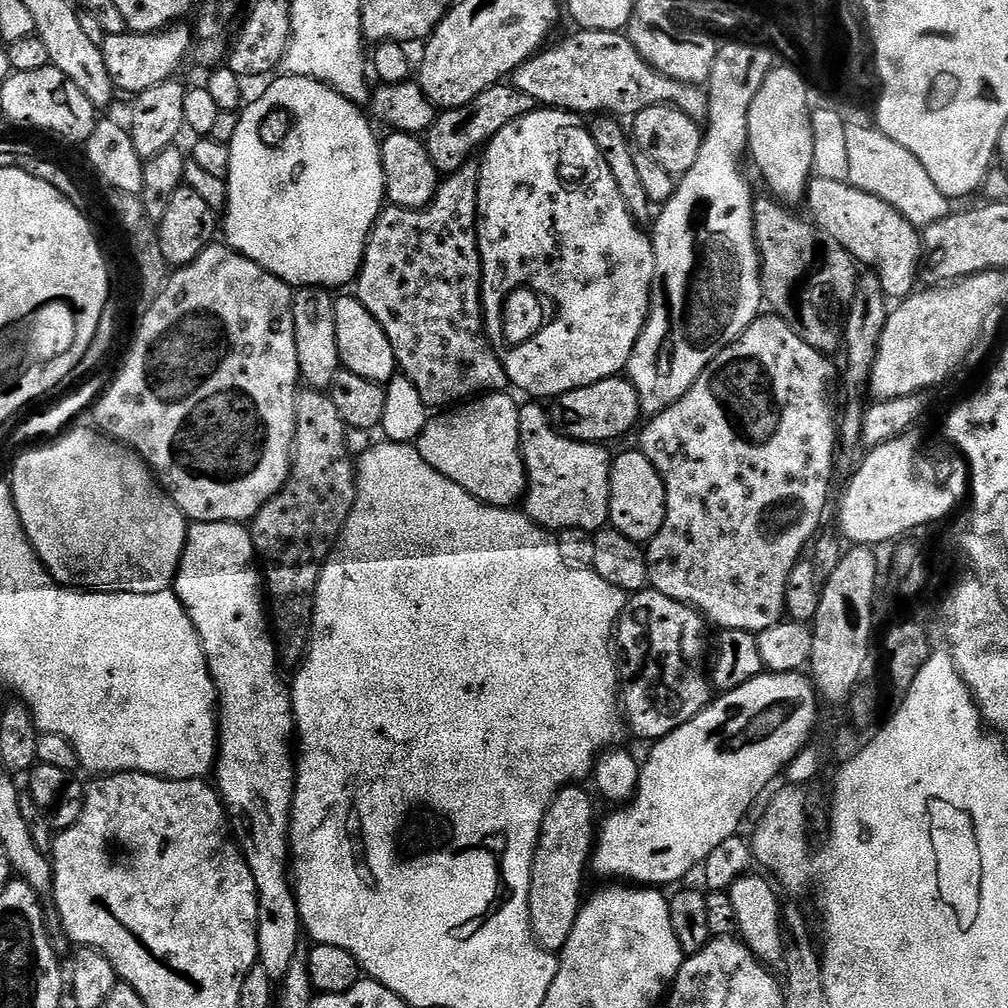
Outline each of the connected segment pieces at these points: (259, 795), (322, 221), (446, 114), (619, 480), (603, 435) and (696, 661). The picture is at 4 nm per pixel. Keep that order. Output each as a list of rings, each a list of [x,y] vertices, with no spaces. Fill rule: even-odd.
[[[193,523],[188,529],[188,541],[180,559],[180,568],[176,571],[174,591],[176,597],[182,602],[182,606],[187,610],[188,617],[194,622],[196,632],[200,636],[200,644],[204,647],[204,657],[208,663],[208,673],[212,675],[212,681],[216,687],[218,697],[218,755],[214,765],[214,777],[216,776],[217,780],[215,780],[215,783],[218,785],[222,803],[227,811],[234,839],[240,845],[240,851],[244,854],[244,860],[248,863],[250,870],[254,874],[254,882],[258,890],[258,964],[259,967],[266,970],[266,974],[270,974],[270,978],[274,982],[279,982],[283,980],[286,970],[290,970],[290,966],[296,960],[297,952],[301,951],[302,948],[302,944],[300,944],[300,936],[302,937],[300,911],[296,905],[296,893],[290,887],[290,849],[288,846],[288,828],[292,825],[292,799],[296,793],[294,717],[292,715],[292,693],[286,680],[280,677],[281,665],[278,663],[276,642],[273,633],[270,631],[270,616],[266,611],[266,588],[262,583],[262,573],[258,567],[256,547],[252,541],[251,531],[243,523]]]
[[[280,74],[276,81],[249,106],[239,113],[238,130],[234,130],[230,150],[230,174],[228,175],[228,202],[222,212],[222,236],[229,248],[241,252],[250,262],[258,262],[270,274],[285,280],[293,289],[326,288],[329,290],[344,290],[360,275],[360,268],[364,264],[364,251],[368,245],[368,235],[376,219],[386,207],[386,193],[384,190],[384,171],[380,157],[381,141],[376,140],[376,132],[372,129],[373,121],[366,115],[365,109],[353,100],[347,100],[342,93],[336,92],[328,84],[323,84],[310,78]]]
[[[501,82],[478,94],[478,98],[474,98],[466,106],[441,111],[426,133],[430,162],[434,162],[434,166],[442,174],[456,172],[463,164],[469,163],[475,157],[472,155],[476,151],[477,155],[507,124],[522,119],[536,107],[534,98]]]
[[[639,450],[624,452],[612,461],[610,474],[611,527],[626,538],[637,542],[651,542],[663,526],[668,509],[668,495],[660,472]]]
[[[623,375],[611,376],[594,386],[582,386],[566,394],[555,397],[550,415],[559,431],[571,438],[587,444],[604,444],[608,440],[620,440],[636,423],[642,420],[638,390],[631,380]]]
[[[655,590],[635,593],[625,603],[614,629],[614,644],[618,649],[618,688],[622,693],[622,712],[628,715],[628,724],[634,735],[647,742],[661,740],[693,720],[713,699],[706,664],[704,668],[704,624],[705,617],[692,605],[678,602]]]

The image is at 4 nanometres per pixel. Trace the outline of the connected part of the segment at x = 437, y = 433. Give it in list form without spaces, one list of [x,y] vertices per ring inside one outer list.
[[[493,392],[473,399],[471,402],[461,403],[451,410],[441,411],[427,421],[424,432],[418,439],[422,458],[431,468],[465,488],[471,496],[481,500],[483,504],[490,504],[493,508],[511,509],[521,503],[528,487],[524,453],[520,450],[520,410],[521,405],[515,404],[508,394]]]

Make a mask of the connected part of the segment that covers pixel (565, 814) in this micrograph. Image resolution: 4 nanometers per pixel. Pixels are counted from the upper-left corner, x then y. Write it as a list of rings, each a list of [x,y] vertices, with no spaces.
[[[565,786],[556,793],[556,797],[550,802],[550,806],[544,815],[544,821],[540,827],[540,840],[536,844],[536,853],[532,863],[532,877],[530,878],[530,922],[532,923],[532,932],[536,935],[536,942],[546,952],[559,954],[566,946],[570,938],[570,930],[574,930],[574,922],[578,918],[582,907],[582,895],[580,891],[584,888],[584,871],[587,873],[590,868],[590,857],[594,851],[594,828],[592,832],[592,796],[584,789],[584,786]]]

